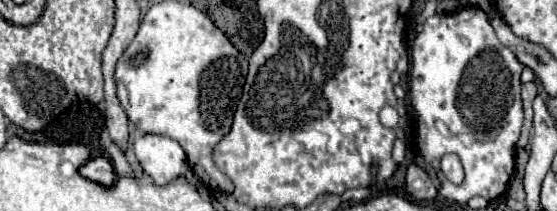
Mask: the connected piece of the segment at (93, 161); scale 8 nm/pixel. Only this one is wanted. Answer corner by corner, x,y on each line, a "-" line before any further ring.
97,151
97,153
79,169
79,173
81,173
83,177
87,177
89,181
95,181
95,183
99,183
99,185
103,185
103,187
111,187
111,185
115,183
115,179
117,179
115,169
113,169
109,157
107,157
105,153
101,153
101,151

